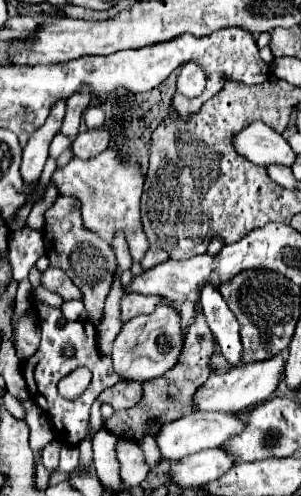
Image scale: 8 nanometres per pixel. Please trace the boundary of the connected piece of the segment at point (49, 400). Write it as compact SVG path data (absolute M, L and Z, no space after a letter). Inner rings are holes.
M44 303L38 305L38 317L40 317L39 325L41 327L40 351L28 361L30 369L22 369L22 375L26 379L30 397L38 401L38 407L44 409L54 427L56 427L56 437L66 443L66 445L78 445L84 439L92 437L92 425L90 425L90 407L92 401L104 391L114 387L116 383L122 381L122 377L118 377L118 373L112 367L112 361L108 357L100 357L98 355L98 343L96 343L96 327L90 321L64 321L62 323L62 311L58 307L48 307ZM66 345L74 345L76 347L76 355L66 359L62 357L62 349ZM78 367L86 367L94 373L92 383L88 385L88 389L74 401L64 399L56 385L62 377L66 377L68 373L72 373Z

